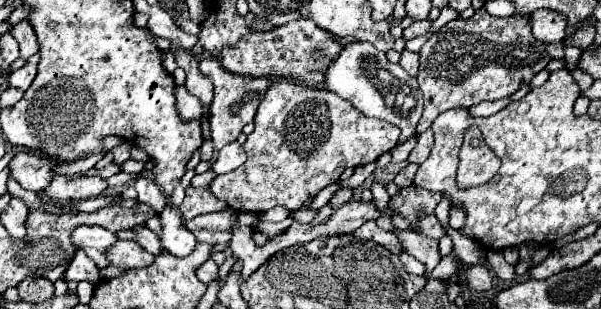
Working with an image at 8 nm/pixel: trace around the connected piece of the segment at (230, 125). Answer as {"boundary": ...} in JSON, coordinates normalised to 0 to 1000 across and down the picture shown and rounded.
{"boundary":[[[339,184],[333,197],[333,230],[356,269],[356,333],[346,366],[354,463],[351,521],[356,524],[359,495],[369,482],[369,469],[393,456],[393,443],[403,430],[403,411],[423,385],[426,353],[429,353],[436,314],[443,307],[446,282],[453,275],[453,262],[446,249],[403,249],[393,236],[379,236],[379,230],[373,230],[373,217],[366,210],[366,191],[359,191],[359,184]]]}

